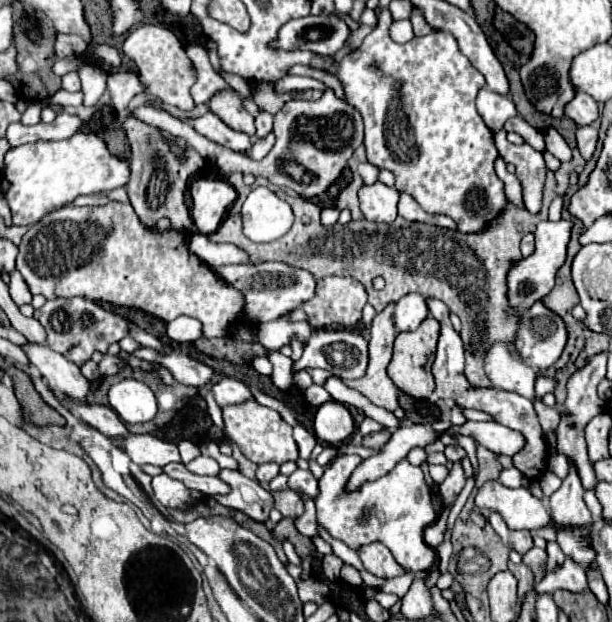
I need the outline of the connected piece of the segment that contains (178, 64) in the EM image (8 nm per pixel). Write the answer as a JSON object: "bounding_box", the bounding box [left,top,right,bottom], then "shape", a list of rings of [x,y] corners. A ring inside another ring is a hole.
{"bounding_box":[124,25,196,113],"shape":[[[138,25],[134,31],[128,33],[128,37],[124,41],[124,53],[140,69],[140,82],[144,87],[144,91],[130,101],[127,107],[128,113],[145,105],[148,94],[158,97],[162,103],[182,109],[182,111],[192,111],[196,107],[194,99],[190,97],[190,87],[196,81],[196,69],[194,69],[192,61],[188,59],[188,55],[184,53],[182,43],[170,29],[166,29],[164,25]]]}

